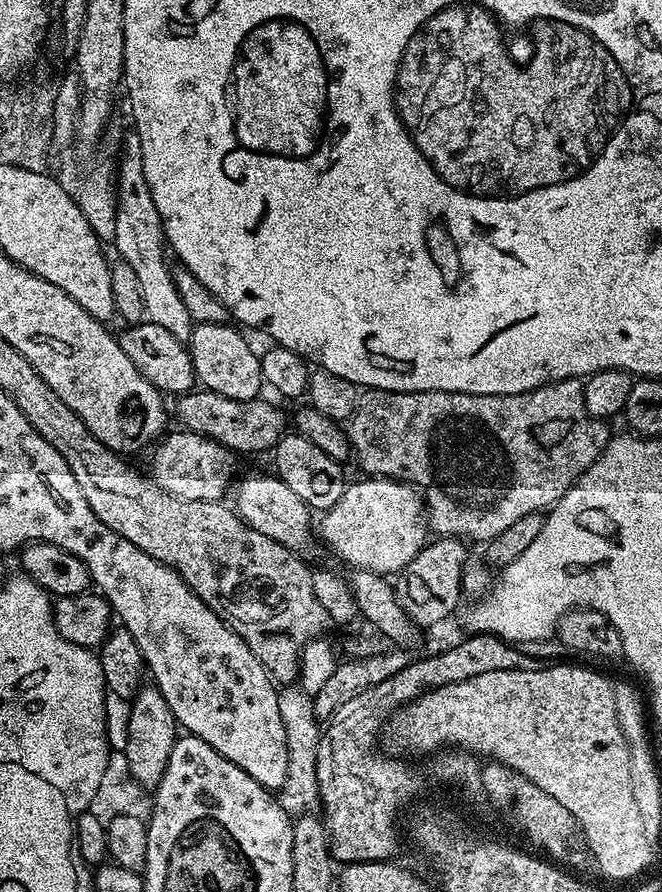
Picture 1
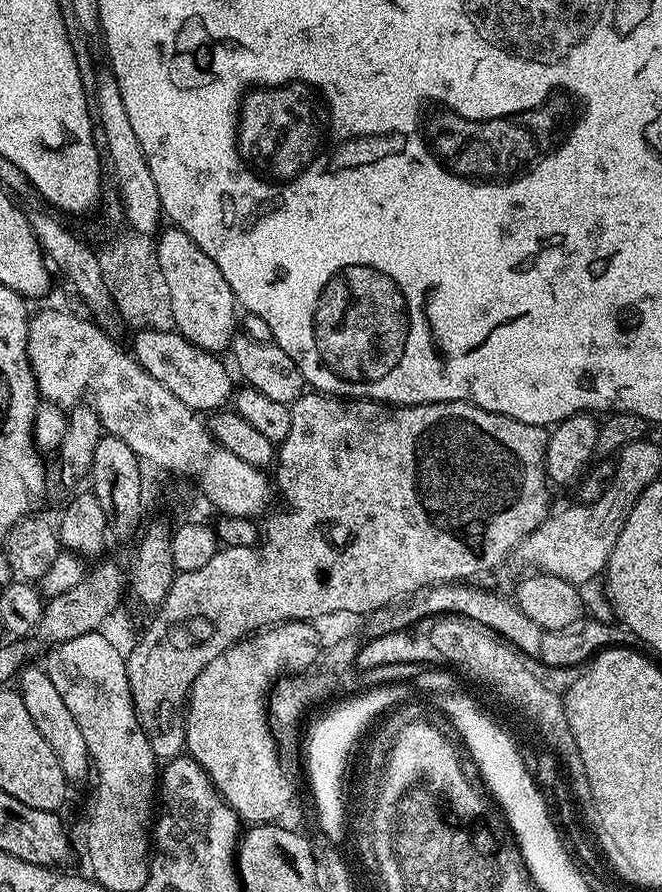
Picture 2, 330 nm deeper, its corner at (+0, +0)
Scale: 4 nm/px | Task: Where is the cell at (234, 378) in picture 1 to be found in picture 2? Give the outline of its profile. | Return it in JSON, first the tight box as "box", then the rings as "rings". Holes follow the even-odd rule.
{"box":[155,226,238,354],"rings":[[[175,226],[166,228],[159,233],[160,240],[155,241],[156,257],[158,266],[162,270],[162,278],[166,278],[166,285],[170,289],[170,310],[174,310],[175,331],[190,342],[194,342],[194,346],[202,350],[213,354],[223,353],[223,348],[225,351],[231,345],[233,336],[238,332],[238,316],[236,320],[238,305],[236,296],[230,290],[230,282],[222,278],[222,270],[218,270],[216,263],[200,249],[198,242],[194,242],[194,238],[190,238],[190,234]]]}

